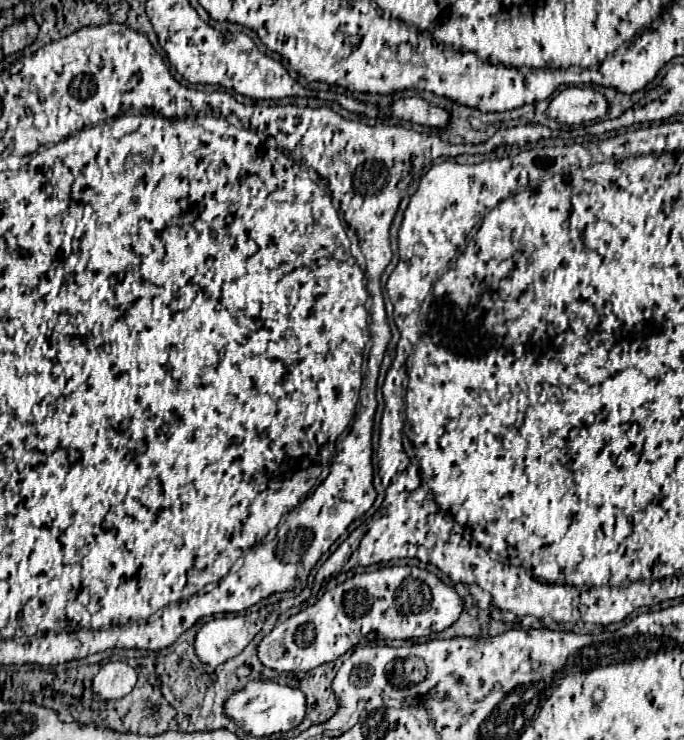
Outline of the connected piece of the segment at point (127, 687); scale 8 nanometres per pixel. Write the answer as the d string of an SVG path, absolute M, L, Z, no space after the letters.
M125 662L105 664L93 678L93 700L111 702L127 696L137 682L137 672Z

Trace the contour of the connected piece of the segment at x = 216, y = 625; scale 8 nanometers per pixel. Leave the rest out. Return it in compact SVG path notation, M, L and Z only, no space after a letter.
M245 612L215 618L201 626L195 638L195 652L201 662L219 666L243 652L265 622L265 612Z

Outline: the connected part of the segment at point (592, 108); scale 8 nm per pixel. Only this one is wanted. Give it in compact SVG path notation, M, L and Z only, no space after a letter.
M569 86L547 108L547 114L561 124L583 124L599 120L609 112L609 100L593 88Z

